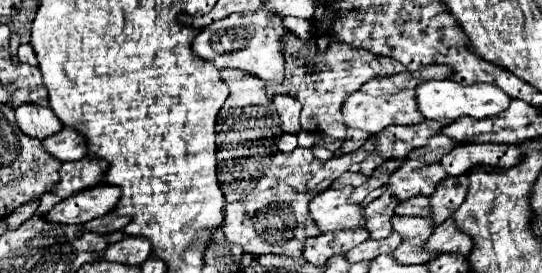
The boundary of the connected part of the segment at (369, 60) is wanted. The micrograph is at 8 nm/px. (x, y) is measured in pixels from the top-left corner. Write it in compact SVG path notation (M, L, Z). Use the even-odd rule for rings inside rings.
M294 33L284 39L284 55L288 59L288 69L286 69L286 79L282 85L268 85L268 95L290 95L296 97L304 109L302 109L302 129L330 135L344 139L346 137L346 123L342 117L342 105L348 95L358 91L366 81L374 77L390 77L404 73L406 67L398 63L392 57L382 57L374 55L366 49L356 49L346 43L330 41L328 37L314 37L308 43L302 43Z

